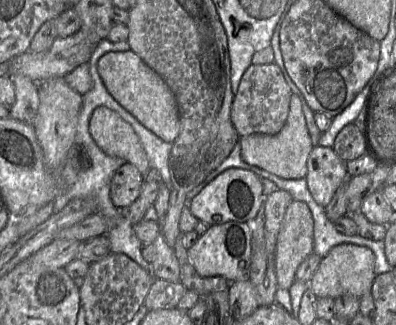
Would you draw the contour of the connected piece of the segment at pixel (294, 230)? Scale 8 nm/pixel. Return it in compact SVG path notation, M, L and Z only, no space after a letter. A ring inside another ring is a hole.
M292 200L284 214L275 249L275 274L278 287L288 290L295 282L295 272L304 259L313 253L314 220L305 202Z

